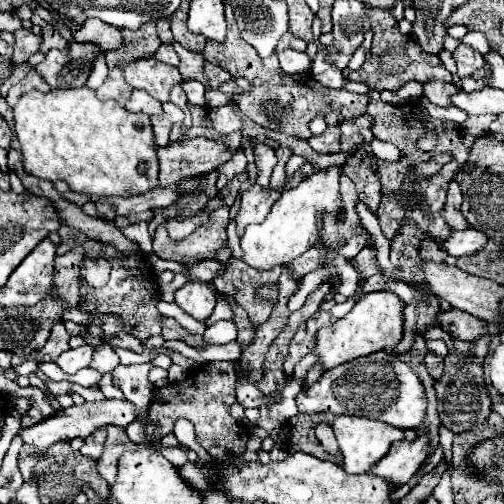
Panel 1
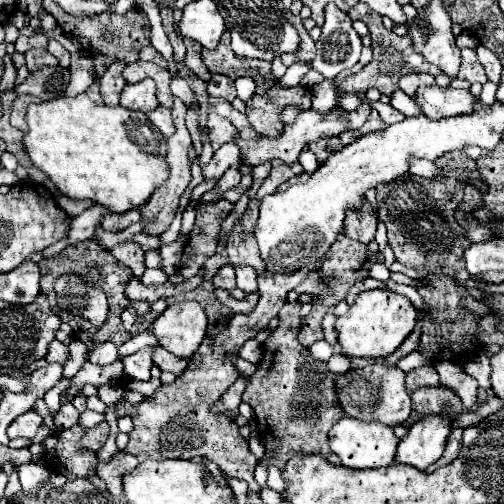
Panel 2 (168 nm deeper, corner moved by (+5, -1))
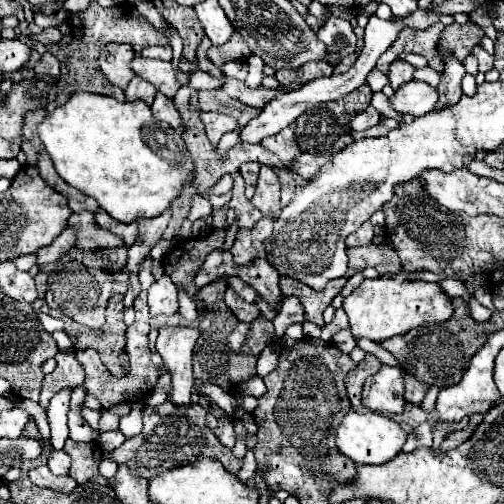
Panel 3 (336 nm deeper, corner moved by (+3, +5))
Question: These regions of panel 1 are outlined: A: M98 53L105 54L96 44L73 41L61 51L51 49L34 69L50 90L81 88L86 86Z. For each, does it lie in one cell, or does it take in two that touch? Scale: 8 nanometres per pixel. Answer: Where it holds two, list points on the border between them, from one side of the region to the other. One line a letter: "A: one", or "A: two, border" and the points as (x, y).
A: one

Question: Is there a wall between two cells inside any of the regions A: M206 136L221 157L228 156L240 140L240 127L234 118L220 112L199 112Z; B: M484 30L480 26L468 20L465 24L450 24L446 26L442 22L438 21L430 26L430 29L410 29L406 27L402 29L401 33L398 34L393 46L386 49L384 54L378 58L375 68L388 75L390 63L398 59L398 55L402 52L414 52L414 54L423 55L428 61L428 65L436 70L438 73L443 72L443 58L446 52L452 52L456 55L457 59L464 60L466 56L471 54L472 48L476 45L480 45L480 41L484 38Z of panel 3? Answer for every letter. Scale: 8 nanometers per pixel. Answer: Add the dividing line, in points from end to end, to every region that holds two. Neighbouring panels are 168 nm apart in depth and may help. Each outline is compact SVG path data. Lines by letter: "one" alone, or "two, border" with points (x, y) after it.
A: two, border (239, 128), (225, 133), (215, 147)
B: two, border (445, 27), (439, 33), (436, 43), (437, 54), (442, 59)

